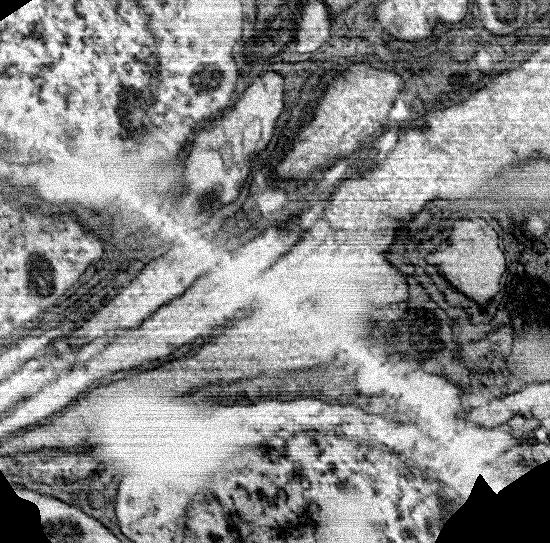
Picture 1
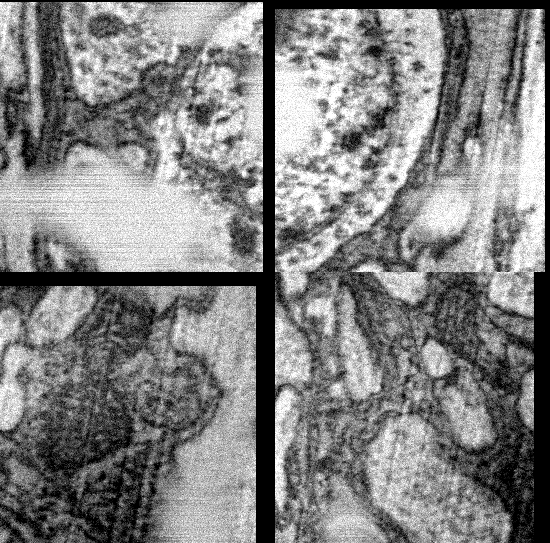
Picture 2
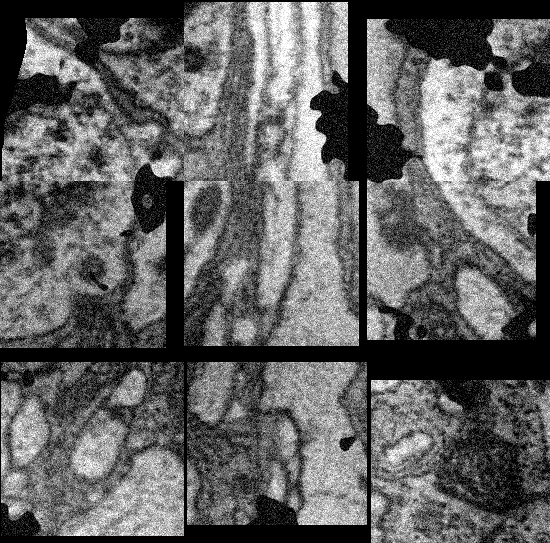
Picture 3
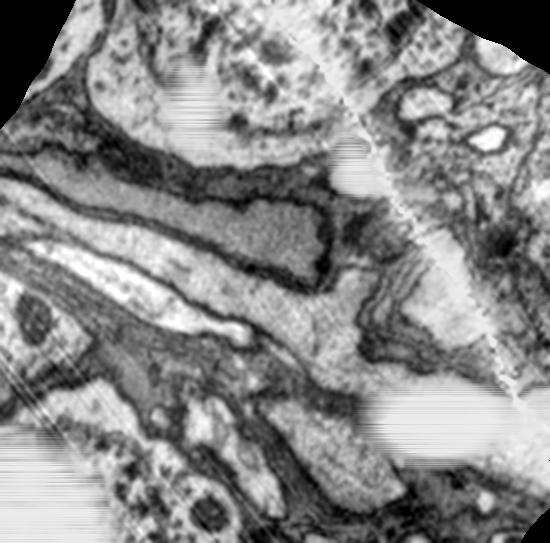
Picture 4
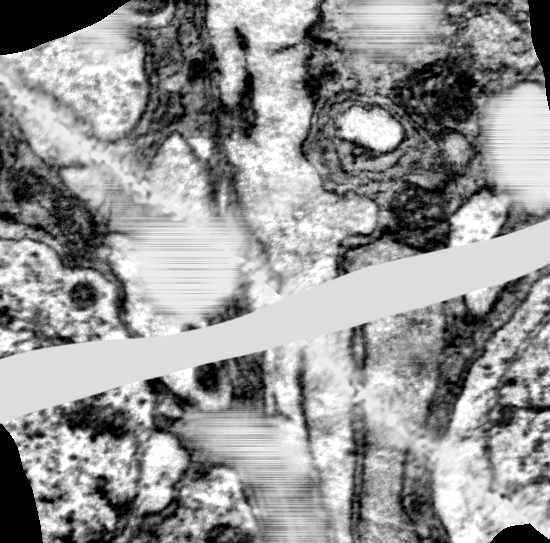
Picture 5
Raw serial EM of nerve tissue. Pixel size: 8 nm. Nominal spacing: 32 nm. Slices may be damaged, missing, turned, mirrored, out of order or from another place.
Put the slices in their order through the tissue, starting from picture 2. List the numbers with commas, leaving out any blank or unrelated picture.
2, 3, 5, 1, 4

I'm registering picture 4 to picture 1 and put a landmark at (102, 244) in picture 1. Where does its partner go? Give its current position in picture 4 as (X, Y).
(100, 345)

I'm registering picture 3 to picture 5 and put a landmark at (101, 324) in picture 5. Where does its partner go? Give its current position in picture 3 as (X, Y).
(107, 239)

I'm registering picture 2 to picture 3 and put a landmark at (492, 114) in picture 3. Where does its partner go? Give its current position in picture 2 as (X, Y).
(373, 59)

